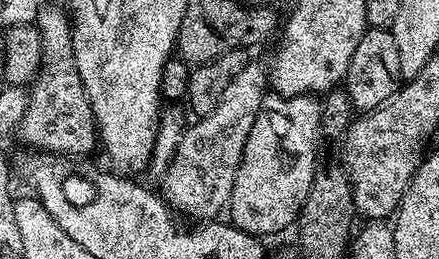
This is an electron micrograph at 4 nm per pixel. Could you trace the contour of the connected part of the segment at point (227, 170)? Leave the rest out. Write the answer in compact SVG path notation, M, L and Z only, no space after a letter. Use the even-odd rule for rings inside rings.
M248 61L245 69L233 77L229 89L221 97L213 113L196 118L183 132L175 150L175 156L161 176L161 195L172 211L180 216L188 215L191 221L215 221L228 210L233 181L237 181L237 169L245 153L245 141L249 141L249 129L257 121L269 95L269 71L255 61Z

